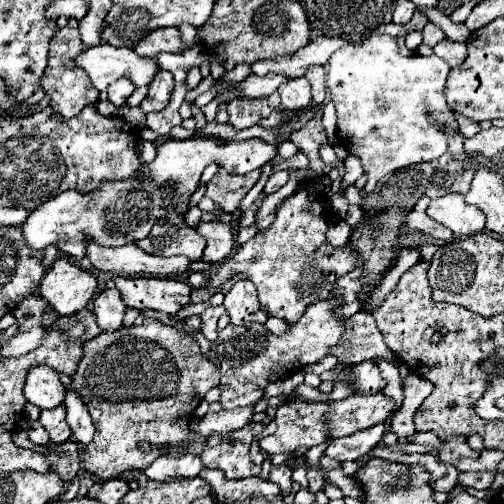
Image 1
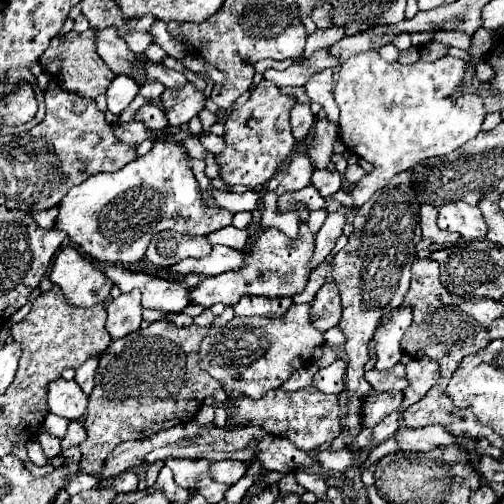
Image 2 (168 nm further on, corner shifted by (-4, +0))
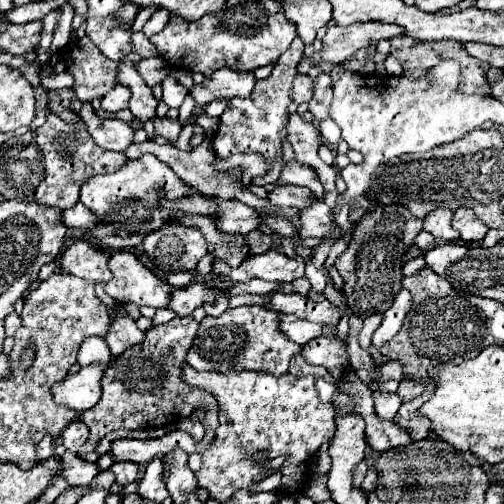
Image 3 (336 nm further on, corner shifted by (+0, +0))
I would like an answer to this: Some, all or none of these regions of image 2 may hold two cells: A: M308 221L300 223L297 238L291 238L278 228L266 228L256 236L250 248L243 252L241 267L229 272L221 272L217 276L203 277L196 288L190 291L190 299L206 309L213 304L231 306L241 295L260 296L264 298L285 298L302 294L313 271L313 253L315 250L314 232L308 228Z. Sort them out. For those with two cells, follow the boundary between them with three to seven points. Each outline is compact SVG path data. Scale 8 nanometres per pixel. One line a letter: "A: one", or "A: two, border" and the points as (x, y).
A: one

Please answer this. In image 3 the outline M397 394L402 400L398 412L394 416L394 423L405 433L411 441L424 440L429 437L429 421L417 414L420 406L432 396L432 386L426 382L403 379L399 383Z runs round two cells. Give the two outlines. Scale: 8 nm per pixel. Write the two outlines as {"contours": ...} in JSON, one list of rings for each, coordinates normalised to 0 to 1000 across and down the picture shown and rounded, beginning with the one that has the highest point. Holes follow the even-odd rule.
{"contours":[[[[800,752],[792,762],[788,772],[790,786],[798,796],[813,796],[817,788],[827,788],[839,780],[845,758]]],[[[845,760],[839,780],[817,788],[813,796],[798,796],[794,812],[782,825],[782,839],[804,859],[810,859],[815,875],[841,873],[851,867],[851,835],[827,821],[833,806],[857,786],[857,766]]]]}

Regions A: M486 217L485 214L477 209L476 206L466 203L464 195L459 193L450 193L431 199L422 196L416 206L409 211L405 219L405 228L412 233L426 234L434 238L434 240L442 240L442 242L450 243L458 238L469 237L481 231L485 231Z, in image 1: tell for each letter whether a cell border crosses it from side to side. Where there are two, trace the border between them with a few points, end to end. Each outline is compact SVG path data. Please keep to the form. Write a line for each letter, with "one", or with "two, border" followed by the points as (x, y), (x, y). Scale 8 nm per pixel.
A: two, border (431, 199), (428, 202), (426, 213), (435, 221), (447, 227), (456, 238)

